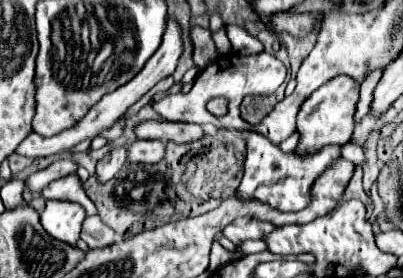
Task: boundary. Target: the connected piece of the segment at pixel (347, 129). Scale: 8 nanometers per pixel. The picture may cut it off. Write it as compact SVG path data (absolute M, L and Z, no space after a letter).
M336 75L332 79L332 83L324 83L320 89L314 91L304 101L304 105L300 107L300 113L298 113L300 143L296 149L298 151L316 151L328 143L342 145L342 143L350 141L358 99L360 99L360 85L348 75Z

